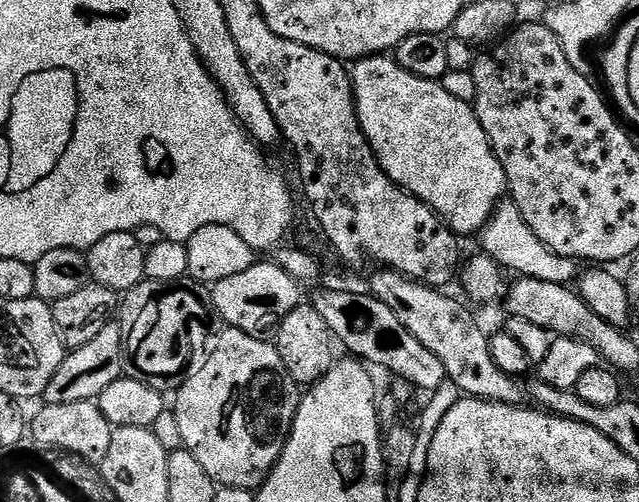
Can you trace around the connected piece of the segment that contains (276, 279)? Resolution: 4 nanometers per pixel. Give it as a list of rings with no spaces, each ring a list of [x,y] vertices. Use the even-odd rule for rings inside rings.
[[[257,261],[245,272],[219,280],[210,288],[213,301],[217,305],[217,313],[221,313],[227,327],[235,327],[241,333],[260,337],[274,332],[279,322],[299,306],[299,291],[300,284],[296,283],[293,277],[289,277],[289,273],[285,273],[285,269],[278,267],[274,261]]]

